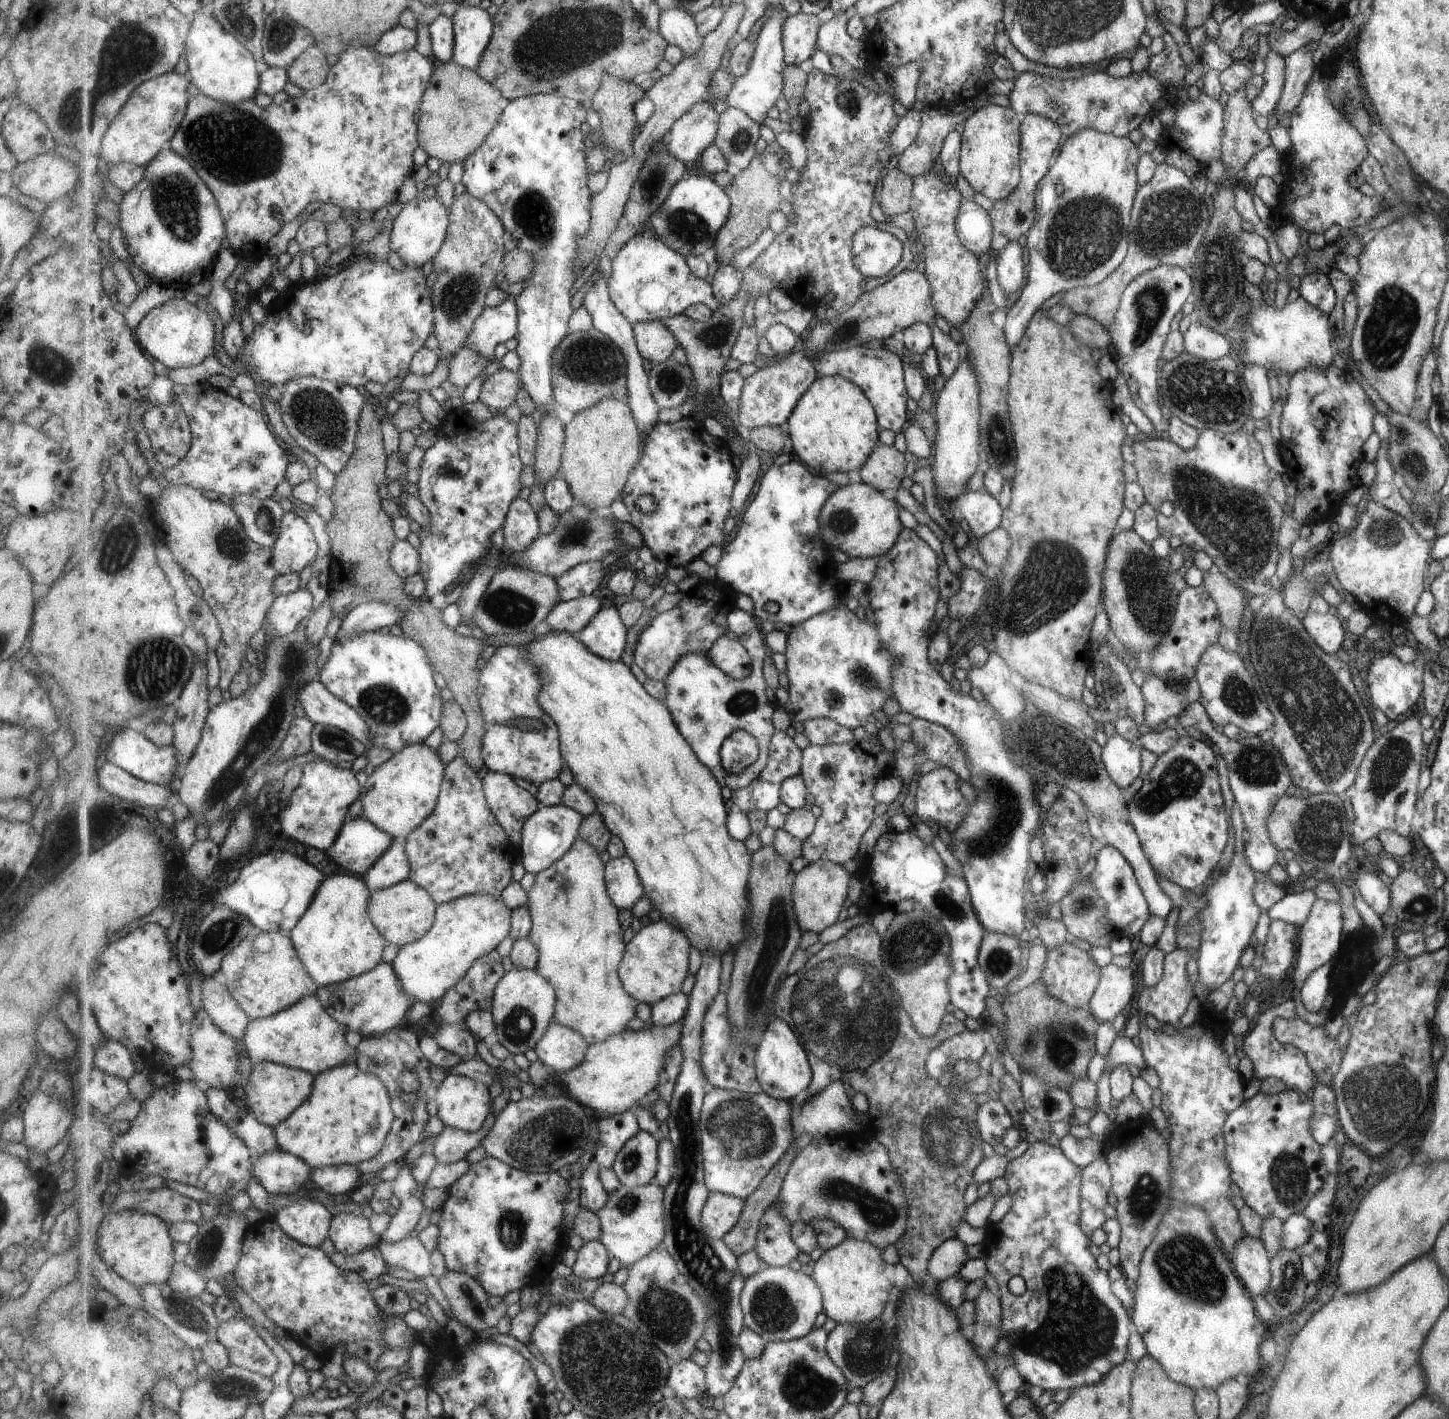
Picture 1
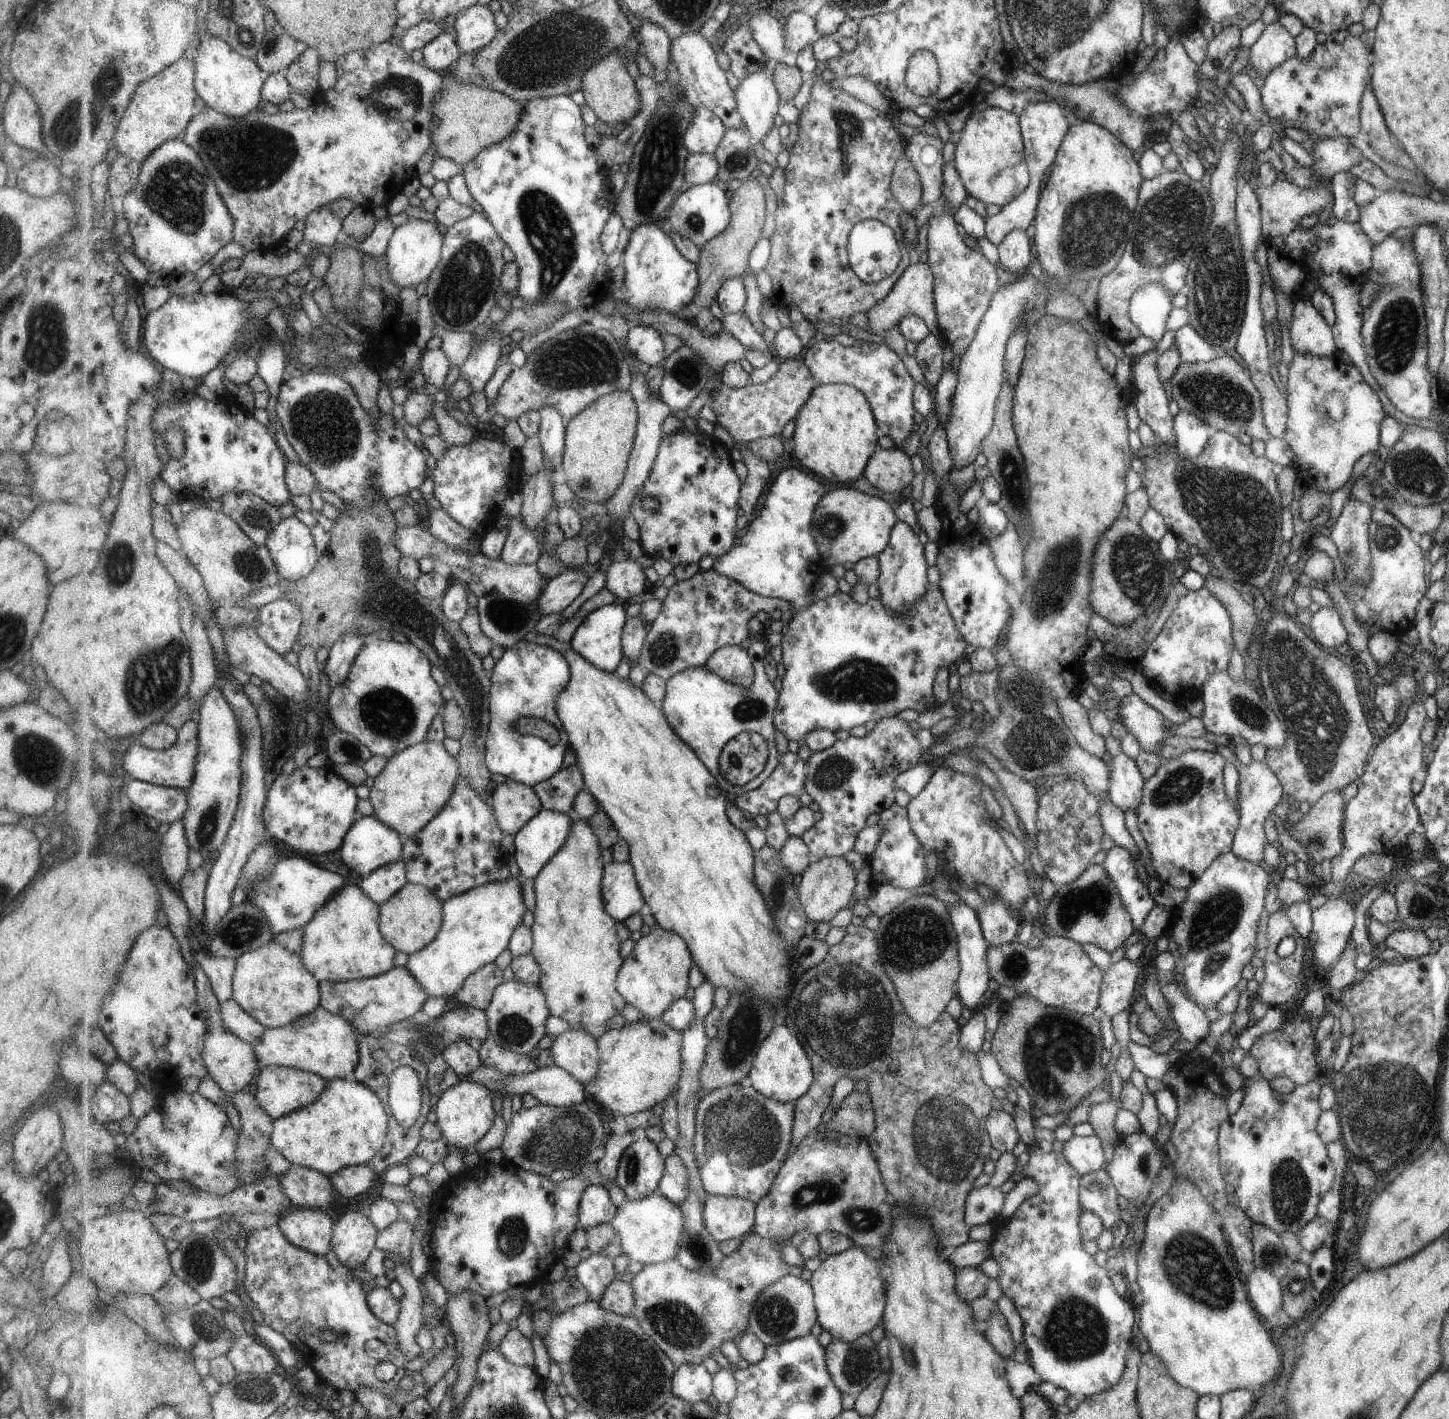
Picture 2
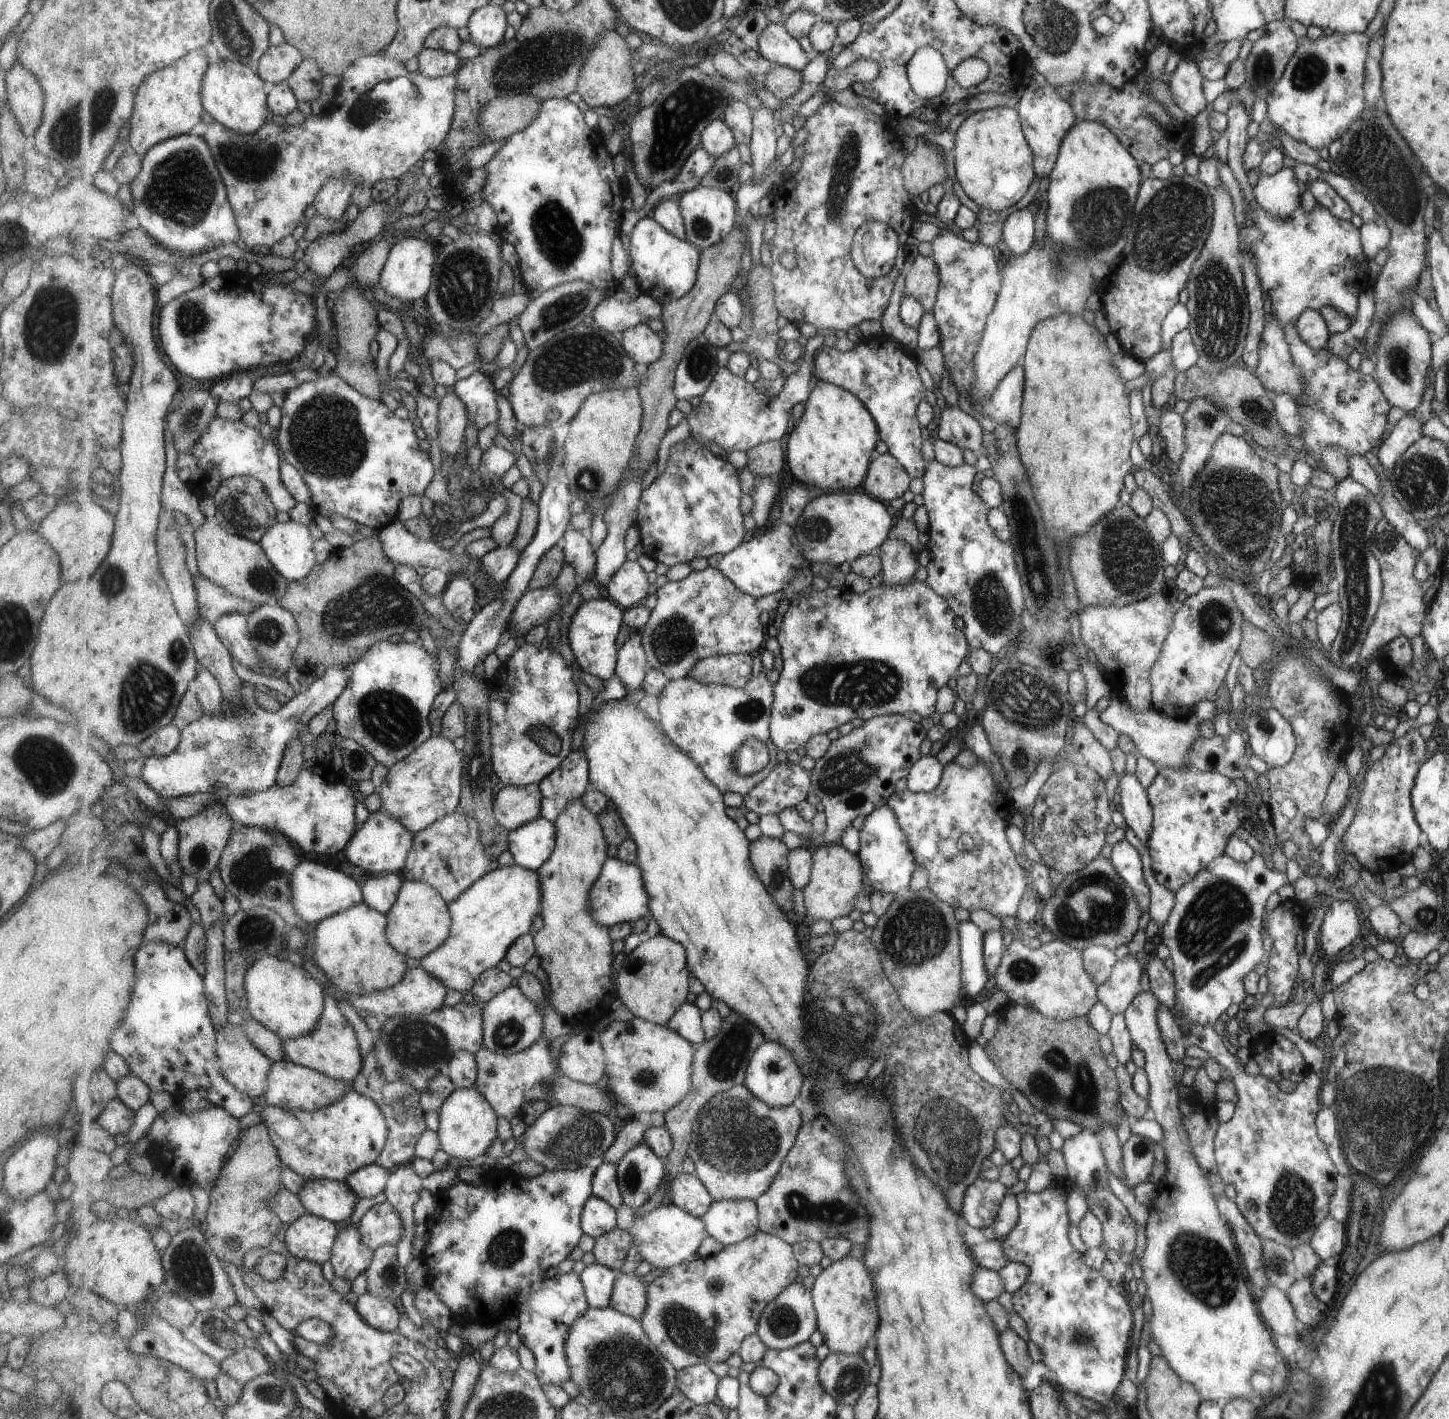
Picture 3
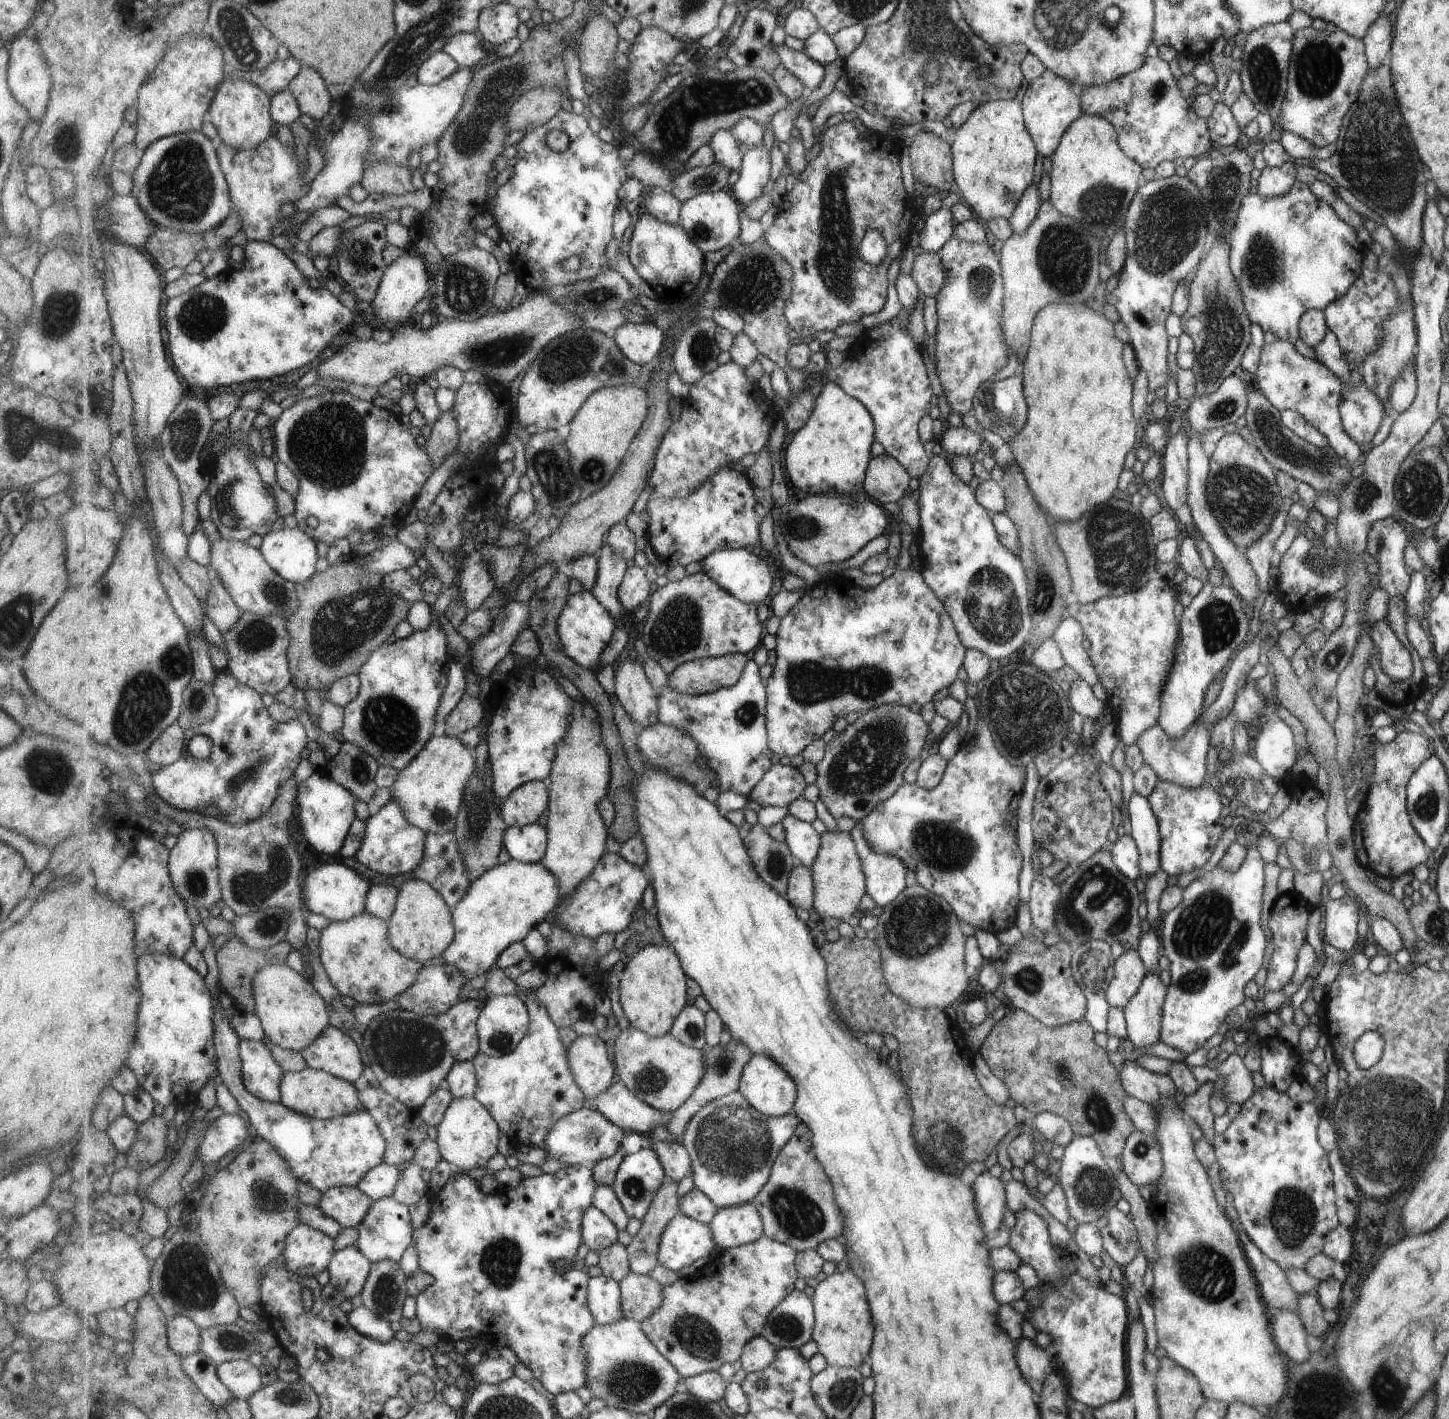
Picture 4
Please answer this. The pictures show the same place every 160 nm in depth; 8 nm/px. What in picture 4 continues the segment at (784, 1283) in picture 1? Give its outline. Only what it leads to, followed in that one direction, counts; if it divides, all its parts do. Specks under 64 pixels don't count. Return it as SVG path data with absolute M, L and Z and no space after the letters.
M794 1290L769 1317L763 1336L779 1349L801 1348L814 1340L816 1308L813 1297Z

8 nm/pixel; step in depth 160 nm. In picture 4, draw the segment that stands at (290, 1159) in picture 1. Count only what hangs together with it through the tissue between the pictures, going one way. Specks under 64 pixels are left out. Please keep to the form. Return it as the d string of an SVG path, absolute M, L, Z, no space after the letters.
M339 1185L331 1187L323 1194L320 1202L322 1211L344 1228L358 1228L374 1203L374 1200L359 1187Z

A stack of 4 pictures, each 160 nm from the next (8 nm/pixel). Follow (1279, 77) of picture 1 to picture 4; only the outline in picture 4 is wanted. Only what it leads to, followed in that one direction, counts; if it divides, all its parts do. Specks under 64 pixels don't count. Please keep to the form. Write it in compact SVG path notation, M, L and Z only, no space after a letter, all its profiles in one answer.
M1305 27L1293 33L1292 51L1288 60L1287 88L1285 98L1280 108L1280 124L1276 129L1289 131L1314 147L1331 144L1340 134L1340 126L1348 108L1355 102L1355 98L1363 82L1365 71L1368 69L1364 53L1364 41L1352 37L1349 33L1337 29L1335 32L1325 34L1324 31Z

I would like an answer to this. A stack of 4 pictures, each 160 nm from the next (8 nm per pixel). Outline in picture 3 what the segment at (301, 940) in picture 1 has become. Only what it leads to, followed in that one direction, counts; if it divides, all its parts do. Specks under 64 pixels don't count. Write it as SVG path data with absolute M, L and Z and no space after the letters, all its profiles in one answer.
M365 902L353 905L318 923L313 959L327 978L345 993L361 995L390 989L402 981L410 968L407 967L407 957L388 941L387 927L385 913Z

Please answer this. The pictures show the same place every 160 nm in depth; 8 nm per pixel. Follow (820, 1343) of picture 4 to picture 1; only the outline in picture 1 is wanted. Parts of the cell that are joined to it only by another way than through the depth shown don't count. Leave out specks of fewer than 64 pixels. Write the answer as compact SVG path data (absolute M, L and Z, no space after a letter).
M848 1236L839 1246L824 1251L813 1263L812 1277L824 1294L824 1312L837 1324L868 1323L880 1318L891 1290L881 1254L883 1250L877 1245Z

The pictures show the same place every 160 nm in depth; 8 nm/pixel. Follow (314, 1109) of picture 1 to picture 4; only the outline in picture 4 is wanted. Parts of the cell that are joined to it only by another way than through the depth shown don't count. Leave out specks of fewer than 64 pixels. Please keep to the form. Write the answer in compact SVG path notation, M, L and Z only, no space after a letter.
M219 1002L216 1006L218 1009L214 1014L214 1023L220 1080L237 1100L241 1110L248 1115L257 1136L268 1140L285 1157L300 1181L313 1185L321 1192L325 1193L339 1185L357 1187L370 1170L384 1162L388 1147L380 1124L370 1112L370 1105L365 1111L323 1120L294 1111L283 1103L258 1099L245 1086L242 1078L243 1061L238 1047L241 1038L230 1020L223 1016Z

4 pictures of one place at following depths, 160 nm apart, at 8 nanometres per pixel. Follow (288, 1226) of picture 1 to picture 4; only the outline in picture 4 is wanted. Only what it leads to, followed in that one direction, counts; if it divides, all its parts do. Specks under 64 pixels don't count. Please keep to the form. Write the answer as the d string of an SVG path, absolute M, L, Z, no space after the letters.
M301 1223L289 1234L282 1260L291 1272L302 1277L316 1277L319 1272L328 1270L335 1253L332 1236Z

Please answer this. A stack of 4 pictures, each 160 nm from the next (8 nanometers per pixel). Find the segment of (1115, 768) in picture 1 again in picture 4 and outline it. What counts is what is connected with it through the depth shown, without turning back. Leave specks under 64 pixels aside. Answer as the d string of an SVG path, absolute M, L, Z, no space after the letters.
M1133 792L1127 802L1130 835L1136 842L1139 853L1139 875L1133 882L1143 895L1145 882L1151 874L1160 870L1159 851L1160 838L1155 815L1152 813L1148 800Z

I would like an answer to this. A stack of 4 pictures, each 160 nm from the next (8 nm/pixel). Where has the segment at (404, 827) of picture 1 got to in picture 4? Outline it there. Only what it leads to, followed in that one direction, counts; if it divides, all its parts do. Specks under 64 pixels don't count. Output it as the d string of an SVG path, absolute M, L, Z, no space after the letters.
M436 733L423 751L407 767L391 788L392 799L399 801L409 822L426 833L450 833L456 830L458 814L465 800L465 789L477 770L475 747L460 737Z

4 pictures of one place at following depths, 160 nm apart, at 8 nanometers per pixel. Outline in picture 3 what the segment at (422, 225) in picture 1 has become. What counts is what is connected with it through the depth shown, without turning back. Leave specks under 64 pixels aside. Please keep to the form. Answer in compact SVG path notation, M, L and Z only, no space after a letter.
M405 236L401 237L391 249L386 265L380 276L379 286L384 292L401 301L409 301L414 304L417 298L427 296L433 284L433 273L435 272L437 250L431 239L427 236Z

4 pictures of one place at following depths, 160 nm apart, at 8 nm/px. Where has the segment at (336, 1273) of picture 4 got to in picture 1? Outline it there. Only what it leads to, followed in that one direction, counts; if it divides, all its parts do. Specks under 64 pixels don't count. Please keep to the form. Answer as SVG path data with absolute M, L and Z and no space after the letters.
M339 1213L333 1217L330 1240L335 1250L346 1255L356 1255L366 1248L377 1247L381 1236L371 1230L369 1218L365 1218L364 1214Z

